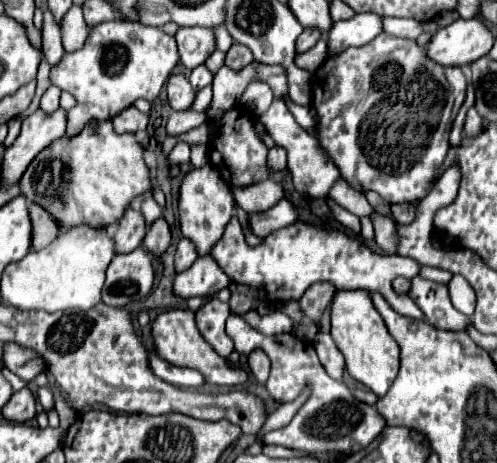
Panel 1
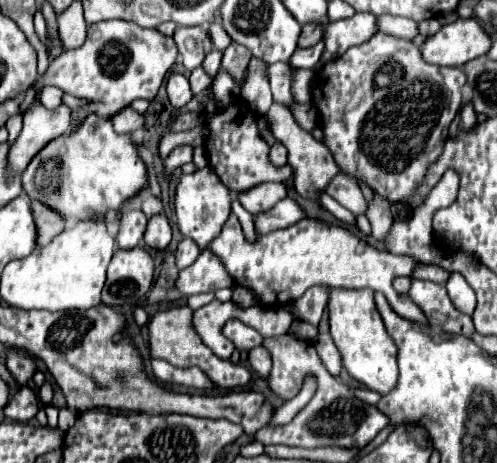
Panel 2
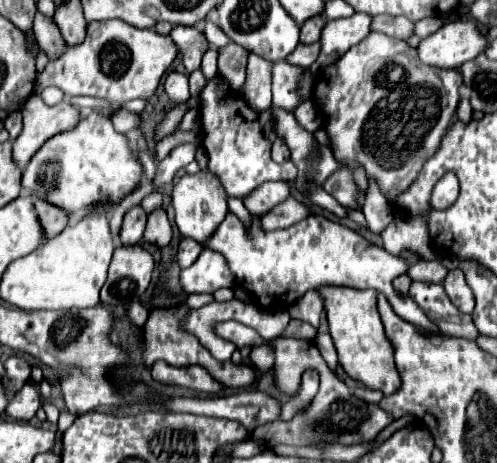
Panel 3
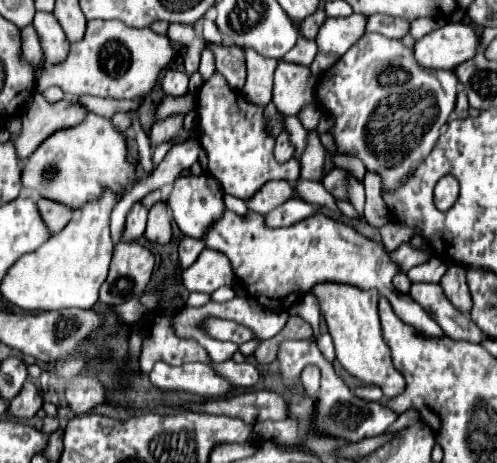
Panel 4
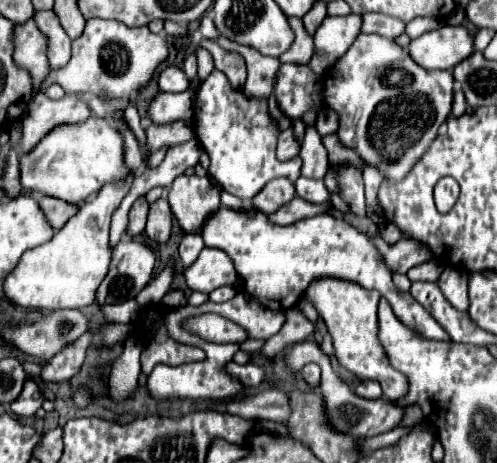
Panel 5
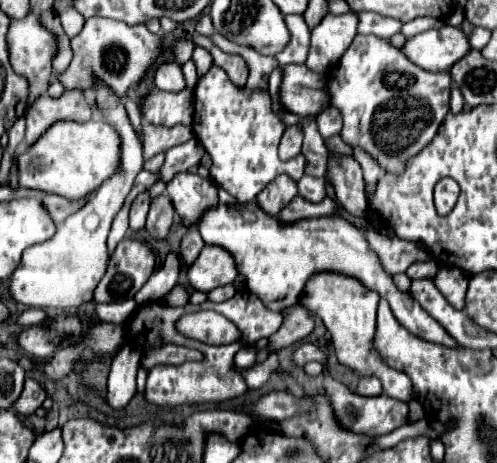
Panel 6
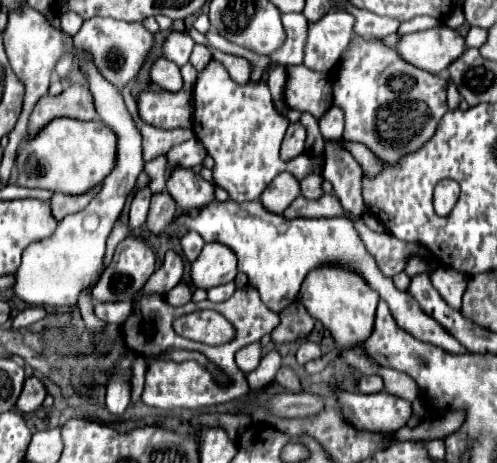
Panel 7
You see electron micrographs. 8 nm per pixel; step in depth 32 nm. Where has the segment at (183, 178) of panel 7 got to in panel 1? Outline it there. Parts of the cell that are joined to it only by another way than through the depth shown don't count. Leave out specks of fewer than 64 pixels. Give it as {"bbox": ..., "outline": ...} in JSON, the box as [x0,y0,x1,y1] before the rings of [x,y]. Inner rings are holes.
{"bbox":[178,164,234,256],"outline":[[[206,164],[204,168],[192,170],[184,178],[180,186],[178,210],[180,210],[182,234],[194,242],[198,256],[206,256],[212,252],[212,244],[216,244],[216,240],[220,240],[220,236],[224,234],[228,220],[234,216],[234,196],[228,184],[220,180],[220,172],[216,172],[212,164]]]}

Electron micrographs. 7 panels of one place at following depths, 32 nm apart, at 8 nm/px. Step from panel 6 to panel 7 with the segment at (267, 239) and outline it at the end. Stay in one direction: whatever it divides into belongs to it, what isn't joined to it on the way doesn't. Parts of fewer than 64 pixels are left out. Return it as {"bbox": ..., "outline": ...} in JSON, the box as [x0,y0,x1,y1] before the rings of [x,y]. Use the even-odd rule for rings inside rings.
{"bbox":[178,200,466,352],"outline":[[[228,200],[204,206],[200,214],[194,218],[180,216],[178,222],[184,224],[188,230],[196,230],[206,242],[220,242],[228,246],[238,258],[238,270],[248,276],[248,284],[258,290],[262,302],[272,312],[280,312],[292,302],[296,302],[300,286],[308,272],[320,266],[340,266],[352,272],[362,272],[368,286],[374,288],[380,294],[380,298],[388,302],[394,320],[412,336],[436,344],[448,352],[466,352],[466,348],[444,328],[440,328],[436,320],[420,312],[420,306],[416,304],[416,300],[412,300],[407,291],[398,290],[392,278],[386,278],[380,272],[374,256],[368,254],[362,238],[358,236],[356,228],[348,218],[286,220],[284,216],[270,214],[258,200],[252,204],[236,204]]]}

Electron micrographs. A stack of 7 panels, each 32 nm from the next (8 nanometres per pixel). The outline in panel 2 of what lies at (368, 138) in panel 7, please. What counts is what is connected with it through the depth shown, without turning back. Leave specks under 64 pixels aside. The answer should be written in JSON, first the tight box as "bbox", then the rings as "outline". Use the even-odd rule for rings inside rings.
{"bbox":[312,32,454,202],"outline":[[[378,32],[366,44],[360,44],[356,48],[348,48],[348,52],[344,52],[344,56],[338,56],[336,60],[330,60],[328,64],[320,66],[320,70],[316,72],[314,82],[312,82],[312,102],[314,102],[314,106],[318,108],[318,114],[320,114],[320,128],[324,132],[324,140],[322,142],[330,150],[332,158],[340,166],[340,170],[344,174],[352,176],[356,182],[364,182],[368,188],[378,192],[388,202],[402,202],[408,196],[412,196],[412,192],[416,192],[416,188],[420,188],[420,180],[424,180],[424,176],[428,174],[428,164],[432,160],[438,160],[440,152],[444,150],[444,140],[448,140],[448,128],[450,128],[450,122],[454,118],[454,112],[450,108],[452,92],[444,84],[440,66],[434,66],[434,64],[428,64],[426,60],[422,60],[420,48],[414,46],[412,40],[394,38],[394,36],[388,36],[384,32]]]}

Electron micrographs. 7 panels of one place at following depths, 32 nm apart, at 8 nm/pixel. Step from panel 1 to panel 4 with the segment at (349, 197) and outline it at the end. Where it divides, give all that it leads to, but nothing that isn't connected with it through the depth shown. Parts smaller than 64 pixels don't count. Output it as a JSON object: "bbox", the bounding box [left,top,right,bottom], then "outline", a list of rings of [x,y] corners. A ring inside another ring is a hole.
{"bbox":[322,168,348,202],"outline":[[[334,168],[324,180],[322,180],[324,188],[338,200],[348,202],[348,180],[346,180],[346,170],[344,168]]]}

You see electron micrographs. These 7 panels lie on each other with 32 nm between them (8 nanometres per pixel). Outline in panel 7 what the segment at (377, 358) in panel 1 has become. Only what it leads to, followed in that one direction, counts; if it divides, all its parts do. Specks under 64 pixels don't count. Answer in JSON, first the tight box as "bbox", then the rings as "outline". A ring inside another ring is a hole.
{"bbox":[300,268,420,402],"outline":[[[316,268],[314,272],[308,274],[308,278],[302,284],[300,290],[300,302],[306,306],[306,310],[316,316],[326,330],[330,330],[336,348],[340,350],[340,358],[360,370],[362,374],[376,374],[384,380],[384,390],[392,392],[392,396],[400,396],[408,402],[418,400],[420,392],[414,384],[414,380],[408,374],[378,366],[376,360],[372,360],[372,356],[368,356],[366,348],[364,348],[364,340],[368,340],[368,336],[372,334],[372,324],[374,324],[374,316],[376,316],[376,304],[378,304],[378,294],[354,272],[342,270],[342,268]]]}

